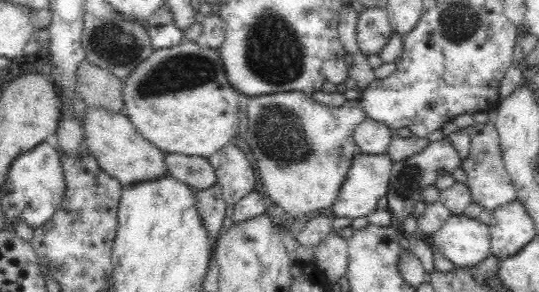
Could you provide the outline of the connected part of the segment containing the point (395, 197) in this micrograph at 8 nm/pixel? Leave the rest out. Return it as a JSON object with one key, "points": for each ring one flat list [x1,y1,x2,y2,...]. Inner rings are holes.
{"points":[[445,138,430,142,425,149,407,159,394,161,388,179,387,193,385,193,387,212,391,214,393,223,401,227,404,221,413,218,417,203,423,201,421,190,434,185,439,176,452,174,460,167,461,162,462,159,459,158,457,151]]}

